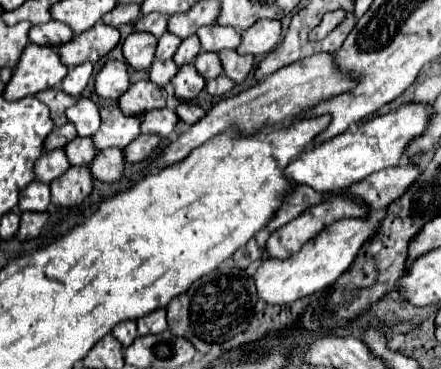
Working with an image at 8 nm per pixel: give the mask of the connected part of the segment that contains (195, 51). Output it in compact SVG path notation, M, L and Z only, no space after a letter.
M191 35L187 39L183 39L181 47L177 49L175 53L175 63L181 67L185 63L195 63L195 57L201 53L201 43L199 43L199 37L197 35Z

